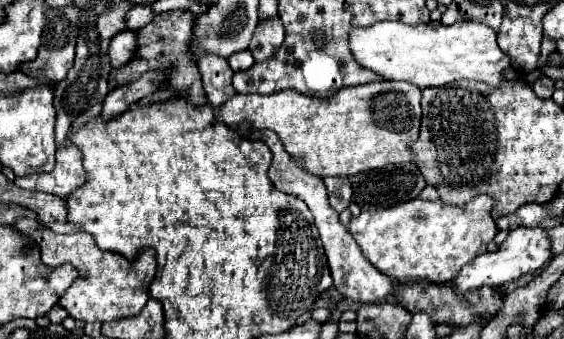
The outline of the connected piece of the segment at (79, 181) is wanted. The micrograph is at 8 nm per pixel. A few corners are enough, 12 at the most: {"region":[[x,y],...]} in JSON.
{"region":[[66,140],[54,172],[16,186],[66,198],[86,180],[82,154]]}

